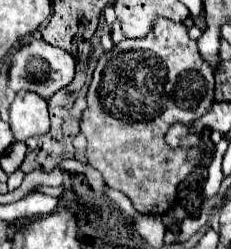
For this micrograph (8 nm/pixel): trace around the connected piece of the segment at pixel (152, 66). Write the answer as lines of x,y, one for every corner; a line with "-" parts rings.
157,18
147,36
117,42
97,60
91,86
87,90
87,108
81,118
81,132
87,138
89,166
99,170
111,188
123,192
139,214
165,214
175,202
179,182
197,166
209,166
213,158
203,156
205,150
199,150
195,158
189,158
189,150
173,150
165,142
165,134
173,122
195,122
211,108
213,98
213,68
207,66
207,60
199,54
197,42
187,36
187,28
181,22

